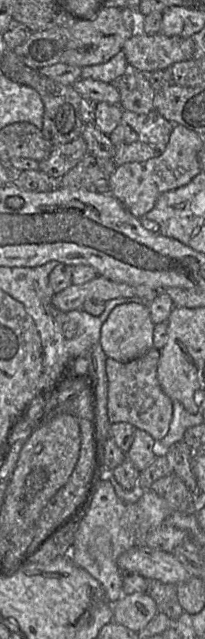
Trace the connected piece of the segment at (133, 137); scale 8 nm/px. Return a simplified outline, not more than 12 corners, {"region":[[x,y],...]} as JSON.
{"region":[[123,111],[109,134],[117,166],[166,149],[174,124],[156,111]]}

